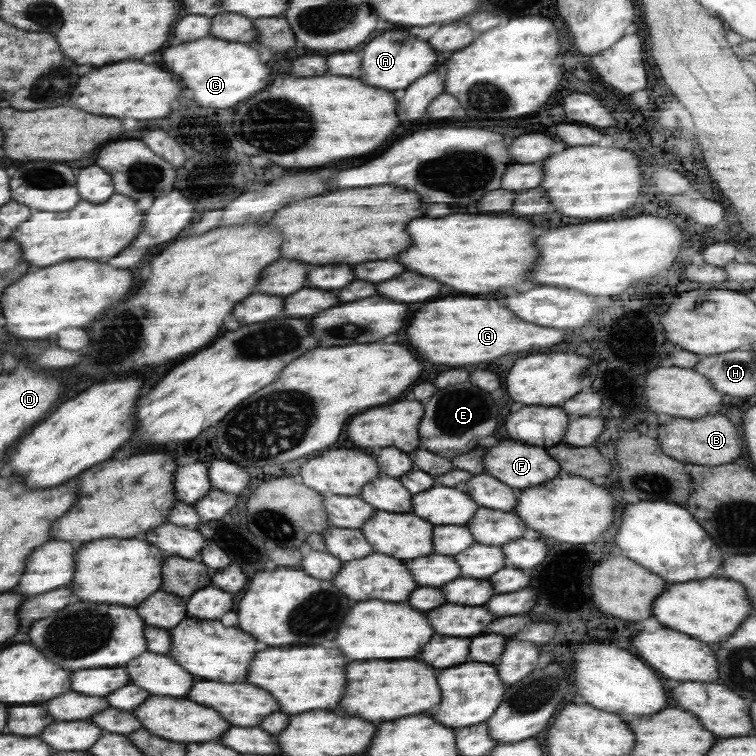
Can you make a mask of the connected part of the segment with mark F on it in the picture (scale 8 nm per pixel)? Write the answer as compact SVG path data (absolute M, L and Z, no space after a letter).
M512 439L500 440L496 446L488 447L486 453L482 455L482 462L486 473L504 480L504 484L518 490L541 485L562 473L560 464L547 452L547 449Z

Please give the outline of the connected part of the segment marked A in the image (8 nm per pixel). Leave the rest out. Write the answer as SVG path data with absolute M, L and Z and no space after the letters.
M390 30L378 38L371 38L362 50L362 66L360 66L360 80L368 86L376 86L382 90L404 90L414 80L426 76L436 66L436 52L424 40L410 36L404 30Z

